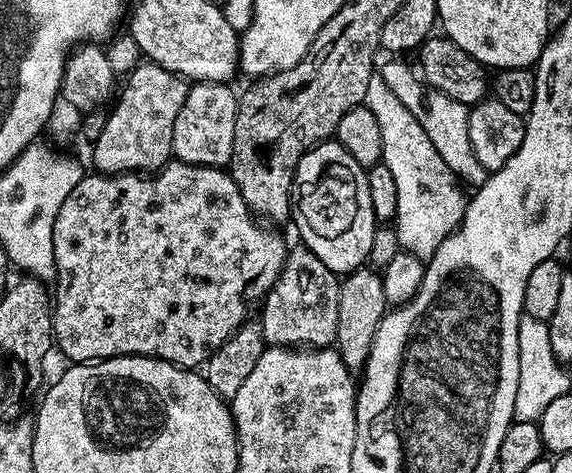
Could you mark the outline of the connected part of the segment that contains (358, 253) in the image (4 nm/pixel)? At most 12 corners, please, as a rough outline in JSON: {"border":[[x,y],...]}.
{"border":[[336,140],[294,173],[292,223],[333,274],[367,265],[366,170]]}

